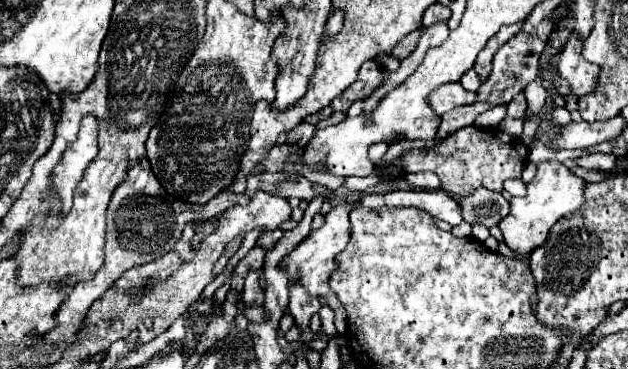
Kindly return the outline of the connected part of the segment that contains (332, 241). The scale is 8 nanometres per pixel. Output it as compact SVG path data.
M340 203L336 205L328 215L326 215L326 223L318 229L318 231L312 231L290 255L286 255L282 267L288 271L290 277L294 277L298 271L300 271L300 283L304 285L304 289L314 295L314 297L324 297L328 301L328 305L334 309L337 316L340 316L341 320L335 320L335 326L338 334L346 334L348 330L347 314L338 299L338 295L330 289L328 281L330 281L330 275L332 271L336 269L336 255L342 253L348 245L348 239L350 239L350 211L356 207L356 203Z

